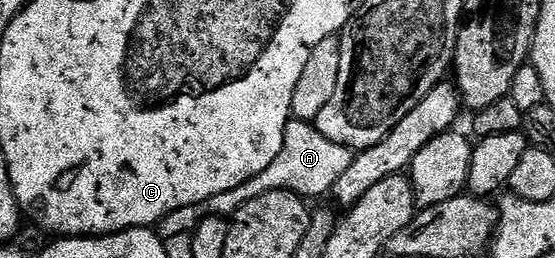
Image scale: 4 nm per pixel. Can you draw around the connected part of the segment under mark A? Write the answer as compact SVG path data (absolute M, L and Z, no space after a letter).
M291 119L286 124L284 131L284 147L260 175L256 175L252 180L244 182L240 187L232 191L224 191L224 195L216 195L208 199L204 205L193 205L192 207L180 207L180 211L172 211L165 219L158 222L156 232L163 241L172 239L172 235L193 234L198 222L211 215L233 218L234 212L244 203L256 199L256 195L264 195L268 191L288 191L297 193L303 199L310 197L322 197L333 190L336 179L348 171L354 159L355 150L340 143L332 143L324 135L320 135L317 124L309 121L295 121Z

